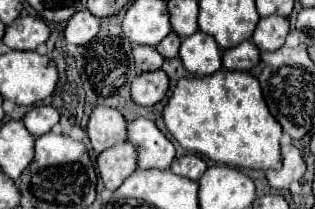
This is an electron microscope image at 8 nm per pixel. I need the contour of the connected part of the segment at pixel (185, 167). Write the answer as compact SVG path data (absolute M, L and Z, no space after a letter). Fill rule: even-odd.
M185 155L185 157L179 157L173 161L171 165L171 171L177 173L177 175L183 175L187 179L193 179L193 181L199 181L199 177L205 173L207 169L207 163L199 157L199 155Z

